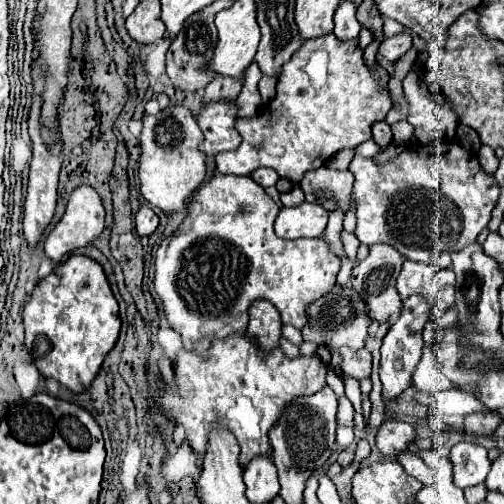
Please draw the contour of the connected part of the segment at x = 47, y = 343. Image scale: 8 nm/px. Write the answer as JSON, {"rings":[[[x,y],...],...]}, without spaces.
{"rings":[[[71,255],[65,263],[59,263],[53,273],[59,279],[51,279],[51,275],[41,279],[23,309],[25,347],[43,377],[53,377],[73,393],[83,393],[89,389],[105,355],[119,337],[119,305],[111,293],[105,271],[91,257]]]}

